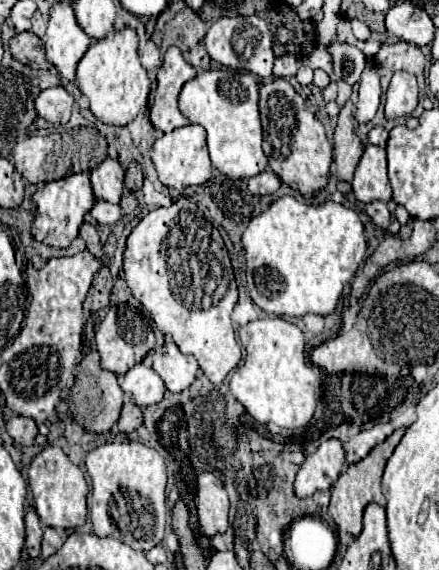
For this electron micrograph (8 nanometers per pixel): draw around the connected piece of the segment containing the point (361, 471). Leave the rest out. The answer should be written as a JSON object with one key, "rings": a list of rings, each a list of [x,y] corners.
{"rings":[[[405,427],[393,431],[393,435],[389,435],[379,447],[375,447],[371,451],[371,455],[367,455],[367,459],[361,459],[359,463],[351,465],[345,473],[339,475],[337,483],[333,485],[331,489],[331,503],[329,503],[329,517],[337,523],[337,527],[341,531],[347,531],[351,533],[353,537],[357,537],[361,533],[361,527],[363,527],[363,511],[369,503],[377,503],[381,507],[385,507],[385,497],[381,493],[381,475],[383,475],[383,469],[389,461],[389,457],[393,455],[395,447],[399,445],[401,437],[405,435]]]}

